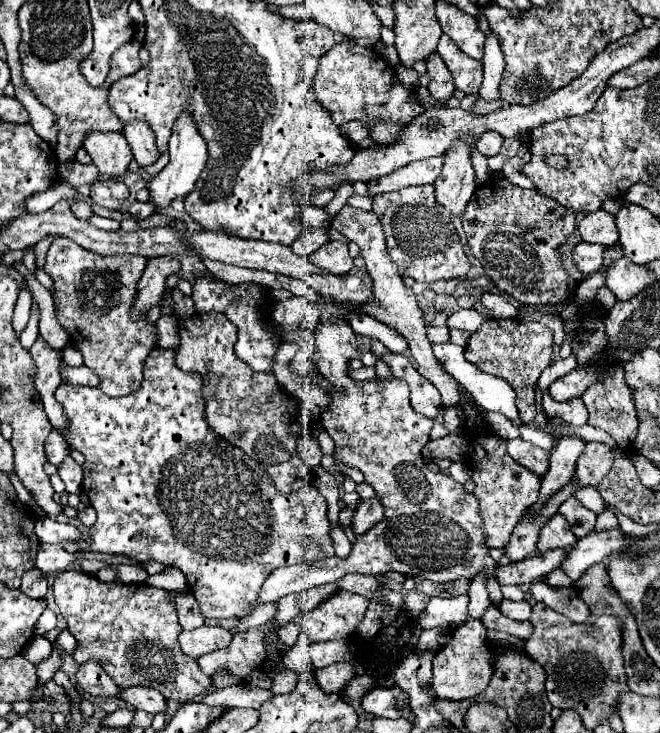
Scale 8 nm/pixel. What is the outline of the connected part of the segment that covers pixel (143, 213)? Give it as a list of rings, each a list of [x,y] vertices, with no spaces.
[[[135,200],[129,208],[129,212],[135,216],[135,218],[149,218],[153,212],[155,212],[155,206],[151,202],[139,202]]]

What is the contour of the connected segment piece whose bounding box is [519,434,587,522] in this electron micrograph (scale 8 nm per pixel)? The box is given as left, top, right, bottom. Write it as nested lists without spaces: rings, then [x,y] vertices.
[[[567,434],[561,436],[559,446],[555,448],[555,452],[551,452],[549,456],[549,472],[545,474],[545,480],[541,482],[541,490],[539,490],[539,498],[533,506],[529,506],[519,522],[531,522],[537,518],[537,514],[547,506],[547,502],[559,492],[563,490],[575,474],[575,466],[579,456],[585,450],[585,440],[575,436],[575,434]]]

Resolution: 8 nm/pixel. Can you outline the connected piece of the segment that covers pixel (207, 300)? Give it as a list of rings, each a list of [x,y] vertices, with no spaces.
[[[201,274],[199,278],[195,278],[191,298],[197,313],[223,312],[237,326],[235,356],[239,360],[243,360],[255,372],[273,372],[275,354],[281,346],[281,340],[275,340],[275,336],[269,330],[269,326],[271,326],[269,316],[273,314],[273,306],[275,306],[275,300],[273,300],[269,288],[265,288],[257,282],[231,286],[223,280],[217,280],[217,278],[209,276],[209,274]]]

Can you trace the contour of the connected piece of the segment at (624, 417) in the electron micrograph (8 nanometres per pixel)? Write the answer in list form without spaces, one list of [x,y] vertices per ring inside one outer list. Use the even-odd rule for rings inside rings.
[[[615,366],[611,372],[603,374],[601,380],[593,386],[589,386],[583,394],[583,402],[589,408],[589,424],[597,426],[605,432],[609,432],[615,442],[623,448],[623,450],[631,450],[639,432],[639,420],[637,420],[637,412],[635,412],[635,404],[631,400],[631,390],[623,380],[623,368]]]

